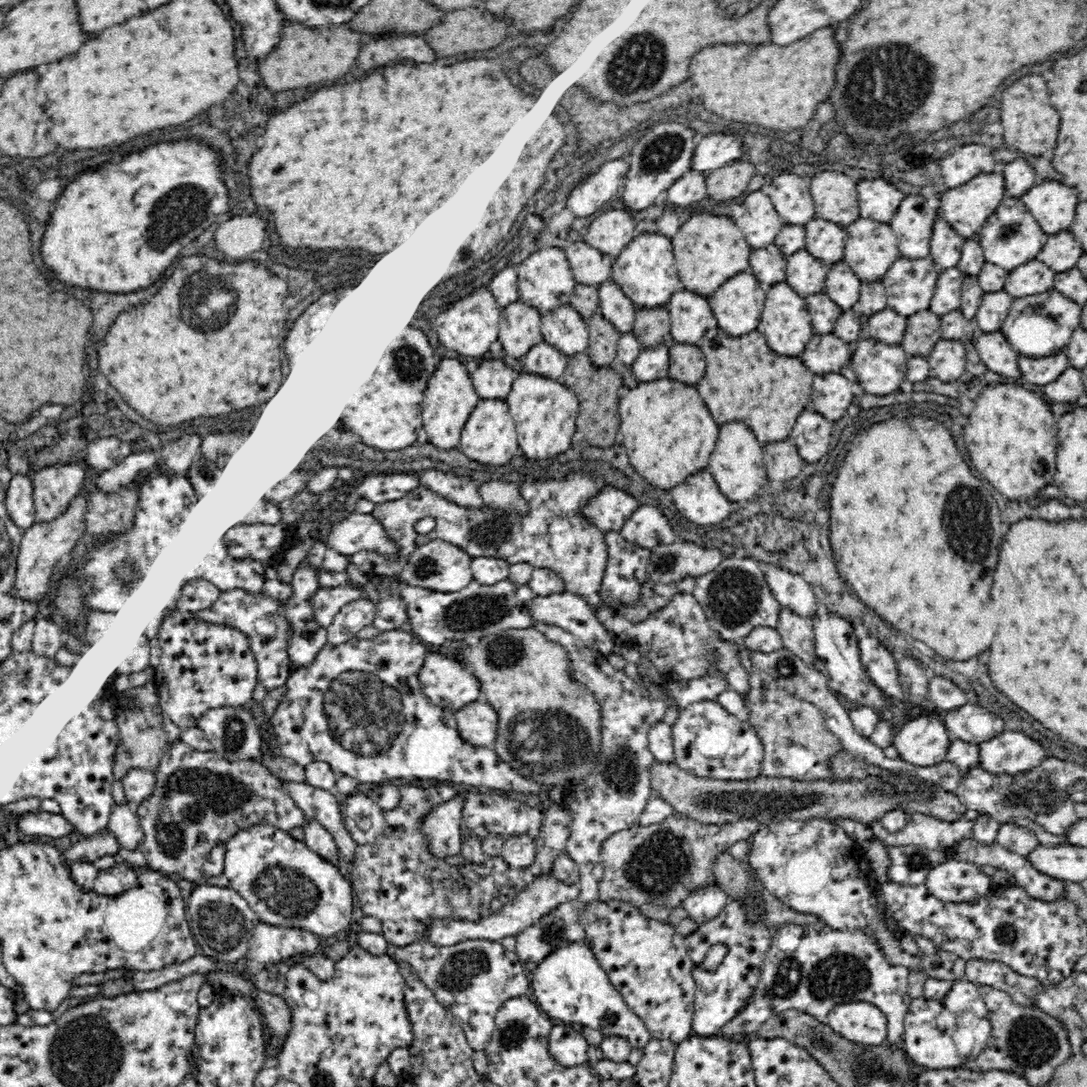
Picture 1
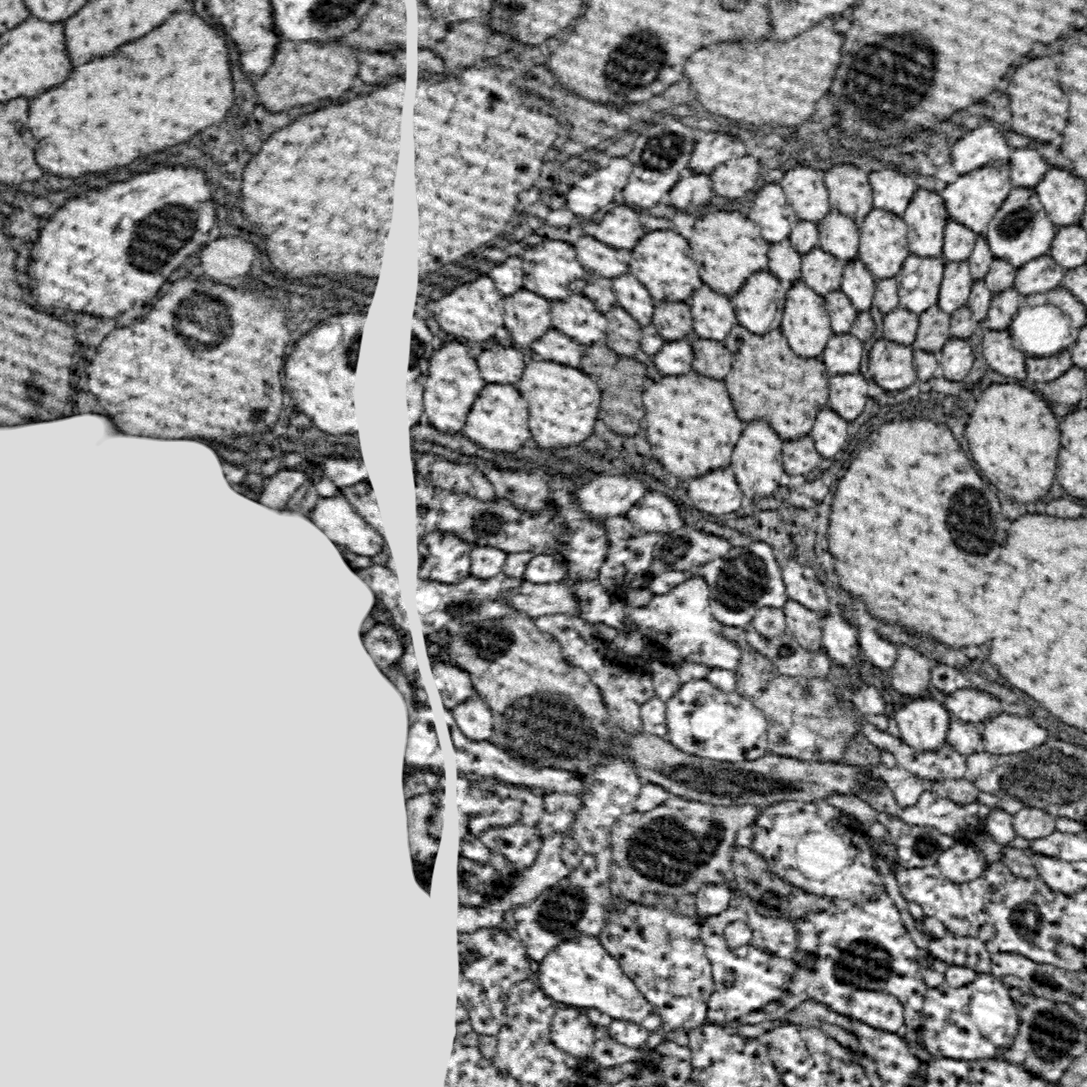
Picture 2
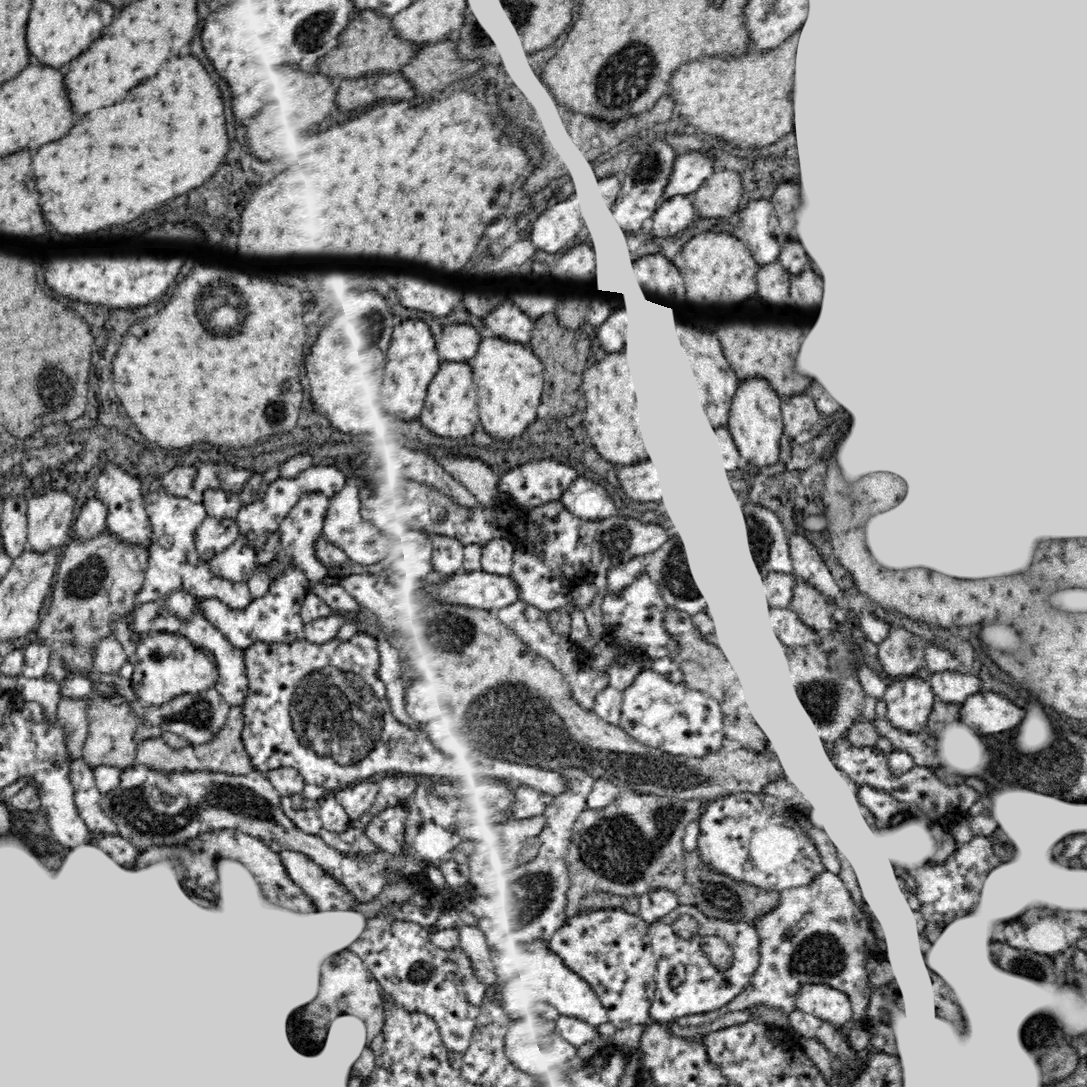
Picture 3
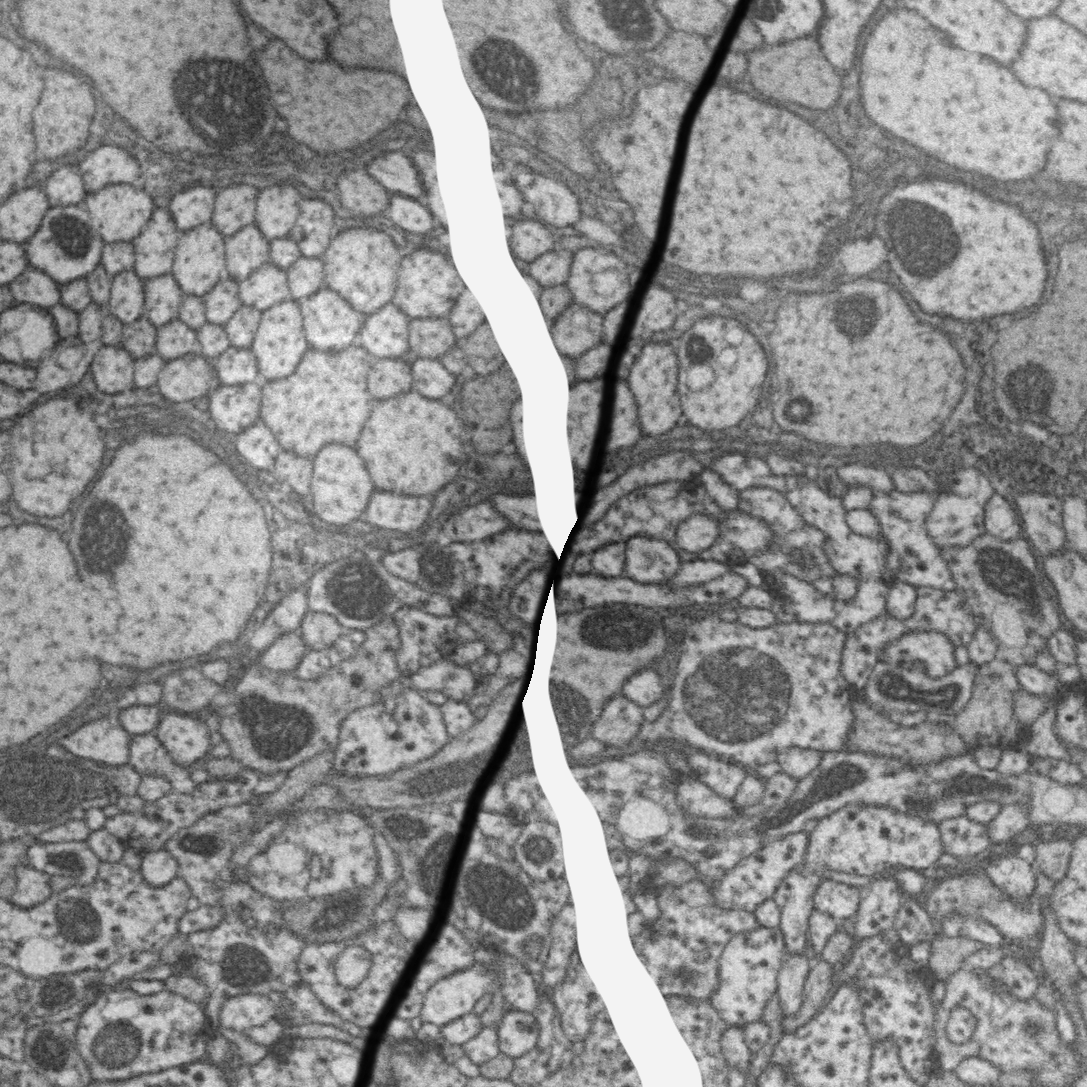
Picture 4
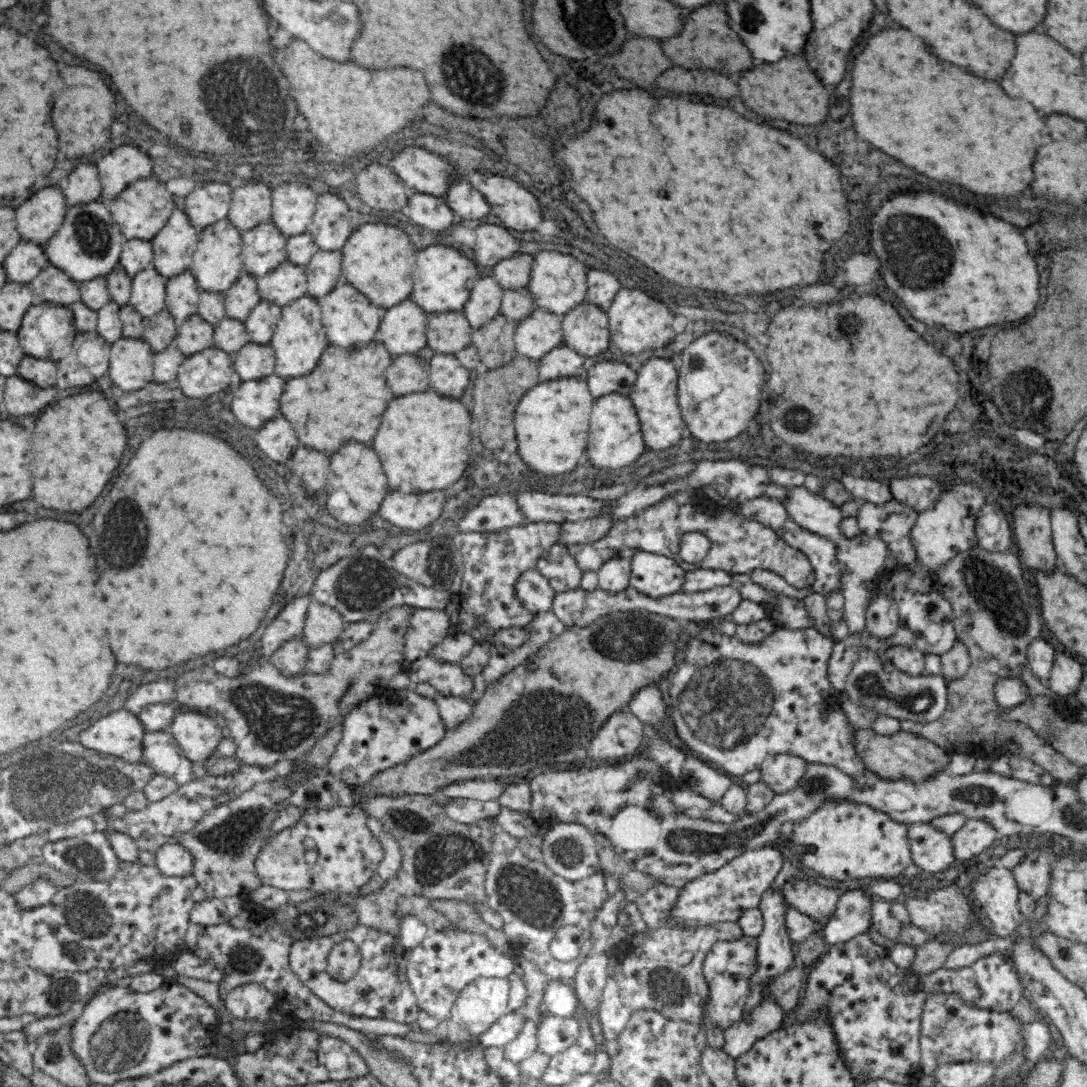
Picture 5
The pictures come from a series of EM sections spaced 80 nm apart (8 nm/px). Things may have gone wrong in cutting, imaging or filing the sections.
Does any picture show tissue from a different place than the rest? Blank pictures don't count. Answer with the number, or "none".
none

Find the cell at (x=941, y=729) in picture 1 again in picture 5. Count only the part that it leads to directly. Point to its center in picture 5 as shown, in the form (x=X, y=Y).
(x=197, y=735)

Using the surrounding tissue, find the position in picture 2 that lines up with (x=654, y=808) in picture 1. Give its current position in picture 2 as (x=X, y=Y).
(x=654, y=791)

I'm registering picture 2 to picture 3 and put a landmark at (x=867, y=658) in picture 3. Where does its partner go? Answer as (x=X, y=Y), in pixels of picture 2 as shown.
(x=873, y=684)

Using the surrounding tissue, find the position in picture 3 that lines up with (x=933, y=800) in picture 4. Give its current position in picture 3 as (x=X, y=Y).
(x=156, y=820)

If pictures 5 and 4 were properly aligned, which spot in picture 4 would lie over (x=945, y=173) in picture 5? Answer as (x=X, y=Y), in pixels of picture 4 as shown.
(x=960, y=164)

